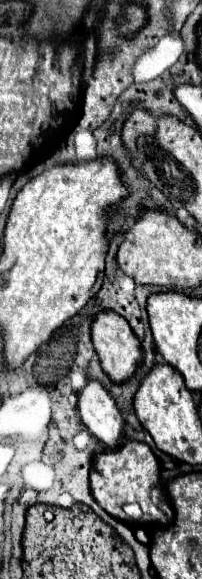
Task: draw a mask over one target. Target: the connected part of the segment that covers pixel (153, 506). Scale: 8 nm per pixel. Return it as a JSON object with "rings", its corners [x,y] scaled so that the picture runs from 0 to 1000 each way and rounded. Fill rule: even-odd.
{"rings":[[[614,762],[594,775],[515,775],[505,782],[465,786],[455,813],[446,813],[446,841],[455,858],[475,858],[475,869],[525,879],[554,893],[634,903],[634,889],[614,886],[614,869],[673,865],[703,876],[703,903],[832,903],[851,900],[832,893],[832,869],[802,869],[802,841],[792,841],[792,807],[752,782],[752,775],[723,765],[693,762]]]}

